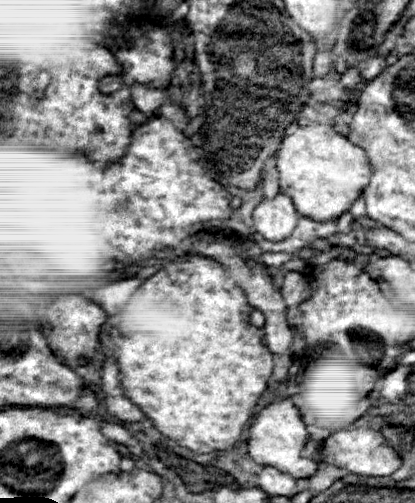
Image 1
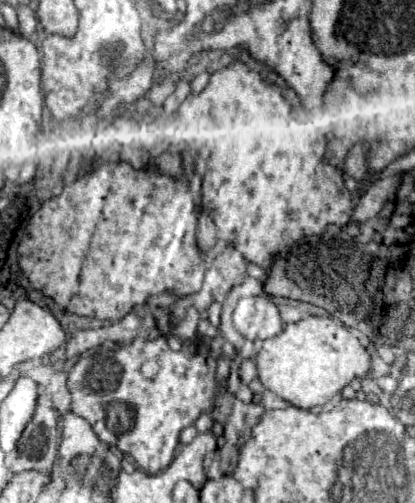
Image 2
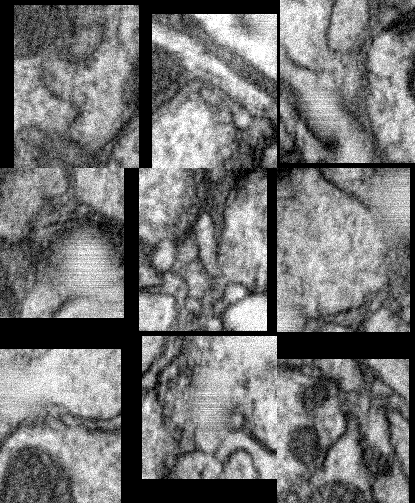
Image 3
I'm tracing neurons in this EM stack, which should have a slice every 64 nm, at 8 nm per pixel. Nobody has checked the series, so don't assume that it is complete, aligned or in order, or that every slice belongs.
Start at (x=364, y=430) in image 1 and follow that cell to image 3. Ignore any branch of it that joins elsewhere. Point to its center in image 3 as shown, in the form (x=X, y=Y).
(x=404, y=439)

